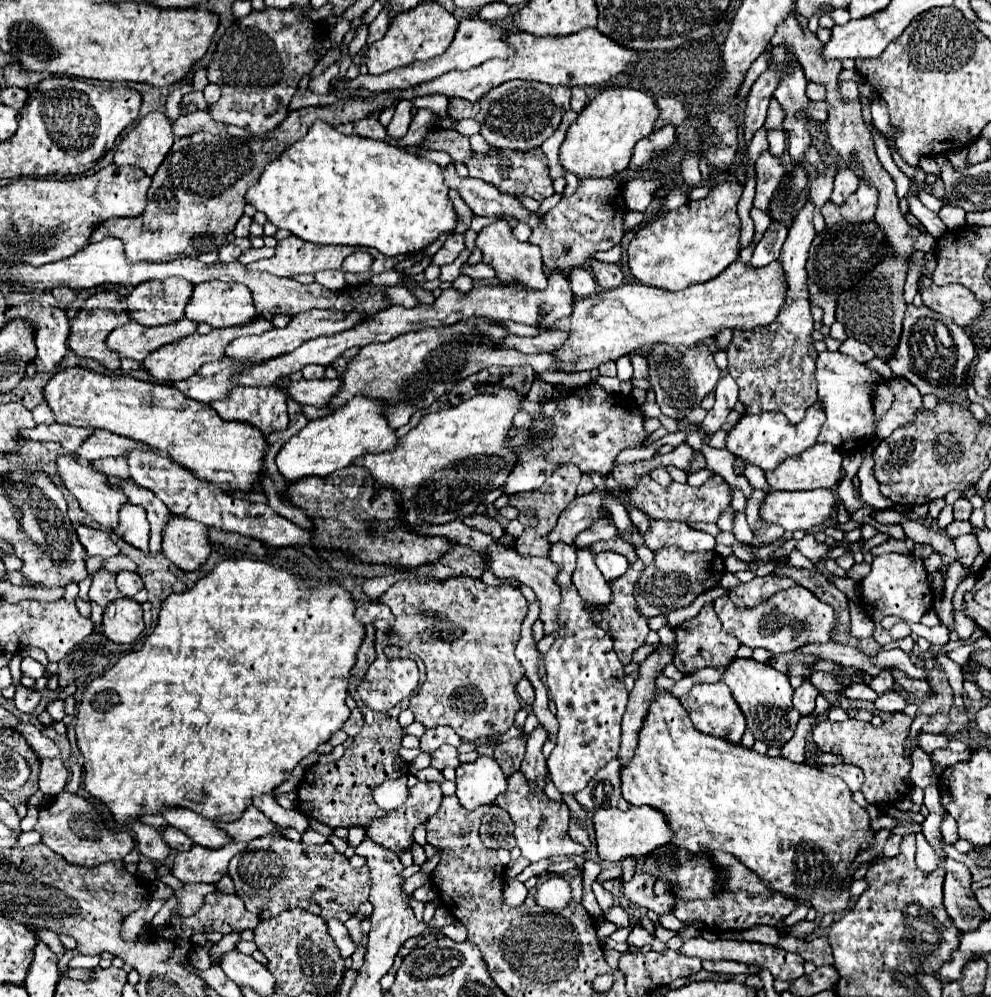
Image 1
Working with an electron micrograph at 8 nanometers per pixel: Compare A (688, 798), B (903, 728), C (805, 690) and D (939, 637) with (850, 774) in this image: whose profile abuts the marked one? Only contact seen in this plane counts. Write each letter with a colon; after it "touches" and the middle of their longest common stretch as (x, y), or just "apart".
A: touches (837, 777)
B: touches (860, 768)
C: apart
D: apart

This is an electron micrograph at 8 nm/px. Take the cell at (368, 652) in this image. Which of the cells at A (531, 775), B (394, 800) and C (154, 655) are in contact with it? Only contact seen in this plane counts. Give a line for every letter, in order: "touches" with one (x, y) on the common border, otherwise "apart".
A: apart
B: touches (380, 784)
C: touches (361, 644)

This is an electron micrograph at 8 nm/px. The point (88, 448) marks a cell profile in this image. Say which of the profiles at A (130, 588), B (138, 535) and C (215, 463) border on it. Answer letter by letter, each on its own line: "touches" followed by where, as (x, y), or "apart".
A: apart
B: apart
C: touches (123, 435)

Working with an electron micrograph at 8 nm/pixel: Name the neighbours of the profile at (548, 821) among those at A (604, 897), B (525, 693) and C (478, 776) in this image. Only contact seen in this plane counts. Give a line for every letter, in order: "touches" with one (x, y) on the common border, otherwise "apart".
A: apart
B: apart
C: touches (504, 790)

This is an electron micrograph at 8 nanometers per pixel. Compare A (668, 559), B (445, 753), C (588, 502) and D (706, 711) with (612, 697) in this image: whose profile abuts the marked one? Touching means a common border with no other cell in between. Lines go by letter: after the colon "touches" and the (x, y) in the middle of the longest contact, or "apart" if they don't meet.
A: apart
B: apart
C: touches (563, 541)
D: apart

